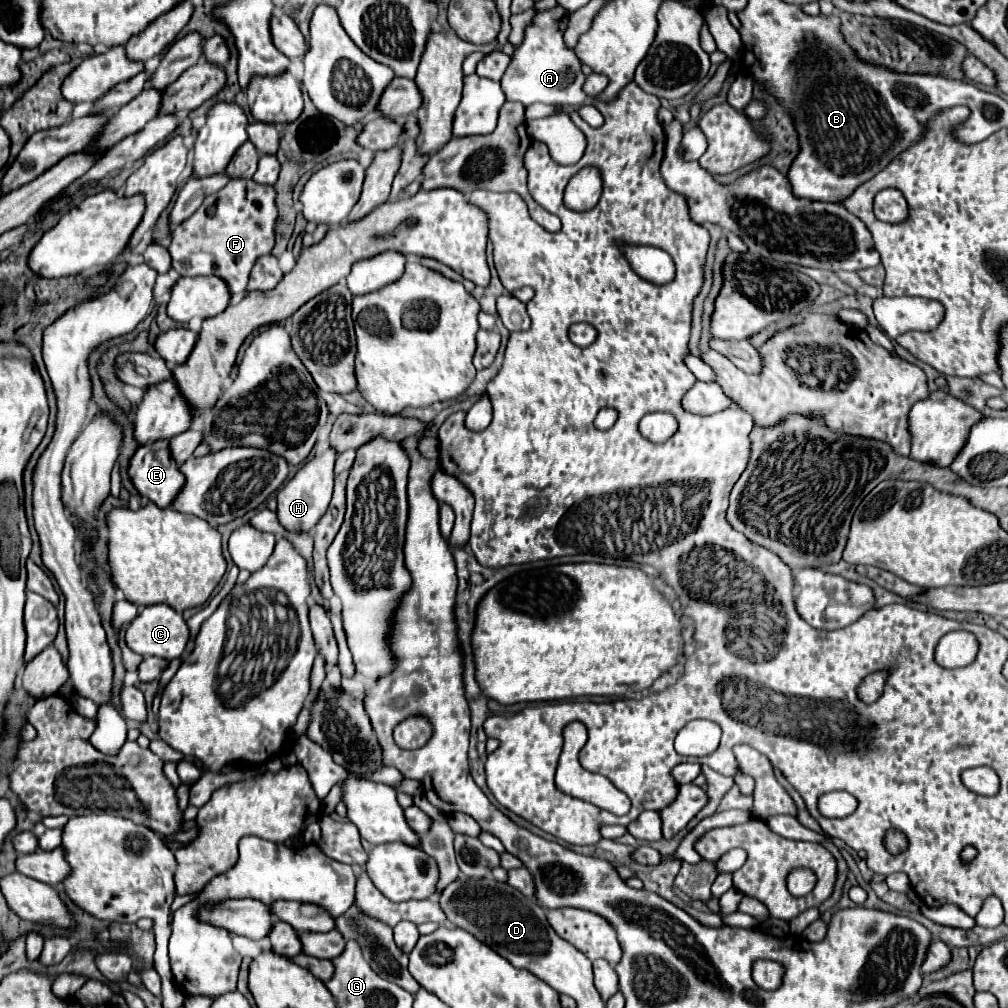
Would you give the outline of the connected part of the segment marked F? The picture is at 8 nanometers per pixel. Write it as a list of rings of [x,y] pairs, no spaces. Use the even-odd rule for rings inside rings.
[[[238,179],[238,181],[228,181],[224,189],[218,193],[212,193],[204,199],[200,209],[180,223],[172,231],[172,243],[168,247],[172,255],[172,267],[182,275],[182,277],[198,277],[198,275],[216,275],[228,283],[228,289],[232,295],[246,291],[248,275],[262,255],[268,255],[274,247],[274,225],[276,225],[278,209],[276,209],[276,193],[274,187],[258,185],[252,179]]]

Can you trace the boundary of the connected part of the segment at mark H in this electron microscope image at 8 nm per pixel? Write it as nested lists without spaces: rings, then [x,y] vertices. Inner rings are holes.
[[[328,449],[324,455],[318,455],[314,459],[310,459],[308,463],[304,463],[304,467],[294,475],[294,479],[290,479],[286,485],[282,485],[282,489],[276,495],[278,501],[278,521],[286,531],[312,531],[312,527],[320,521],[320,517],[324,515],[324,511],[330,505],[330,497],[332,497],[332,487],[334,487],[334,461],[336,461],[336,451]]]

